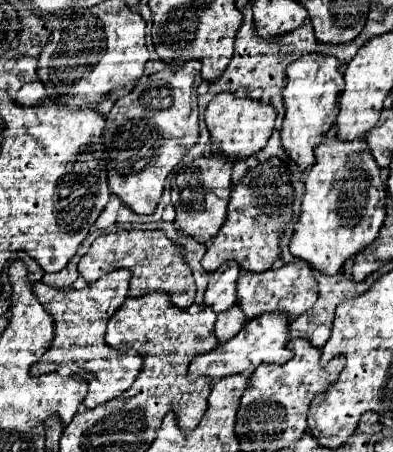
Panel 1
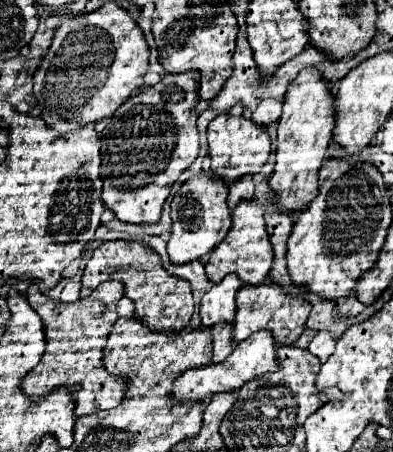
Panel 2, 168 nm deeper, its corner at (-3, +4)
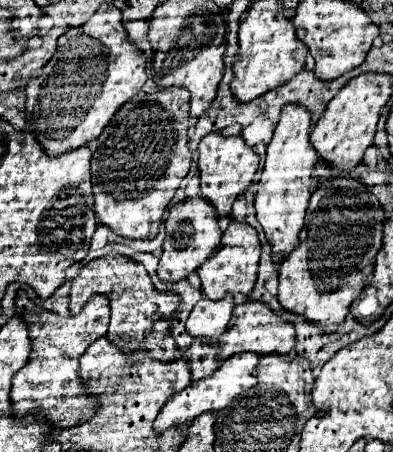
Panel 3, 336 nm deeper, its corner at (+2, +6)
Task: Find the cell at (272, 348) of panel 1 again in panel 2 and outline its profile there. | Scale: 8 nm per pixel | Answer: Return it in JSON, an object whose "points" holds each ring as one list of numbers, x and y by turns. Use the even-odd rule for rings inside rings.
{"points":[[259,330,257,334,251,334,251,338,239,342,233,352,229,354,229,358,225,362,217,362,217,364,207,364,203,368,193,368,187,370,185,374,181,374,175,382,173,382,173,390,171,394,177,400,197,400,197,402,207,402,211,400,211,394,217,392,229,392,229,390,237,390,241,388,247,380,259,378,261,374,267,372,277,372,279,368,279,360,277,360,277,344,275,338,269,330]]}

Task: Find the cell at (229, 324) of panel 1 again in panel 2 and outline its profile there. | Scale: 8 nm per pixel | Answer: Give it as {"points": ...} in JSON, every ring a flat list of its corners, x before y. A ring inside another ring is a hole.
{"points":[[219,322,211,326,213,330,213,362,223,362,233,350,233,326,229,322]]}

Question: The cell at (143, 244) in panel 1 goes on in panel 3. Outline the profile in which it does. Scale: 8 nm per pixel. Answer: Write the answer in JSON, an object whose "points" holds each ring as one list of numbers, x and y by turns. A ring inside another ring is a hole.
{"points":[[114,254,88,262,72,280,70,314,82,312,84,304,94,294,104,294,110,300,111,317,106,336,116,348,120,348,122,352,146,350,154,360,160,362,176,360,178,346,170,334,170,320,174,318,180,298,176,294,156,292,142,264]]}

